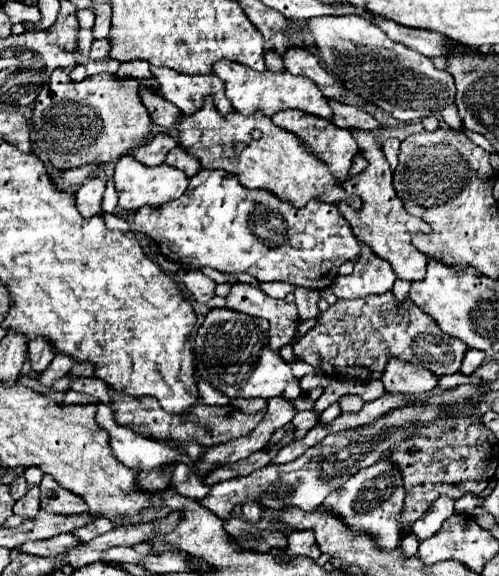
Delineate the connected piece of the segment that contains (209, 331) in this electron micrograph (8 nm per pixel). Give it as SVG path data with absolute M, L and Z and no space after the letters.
M211 308L197 330L195 338L195 364L201 378L205 378L211 386L223 392L229 398L273 398L283 396L287 400L295 400L301 396L299 380L291 374L291 368L277 352L269 350L269 322L263 318L253 318L229 308Z

